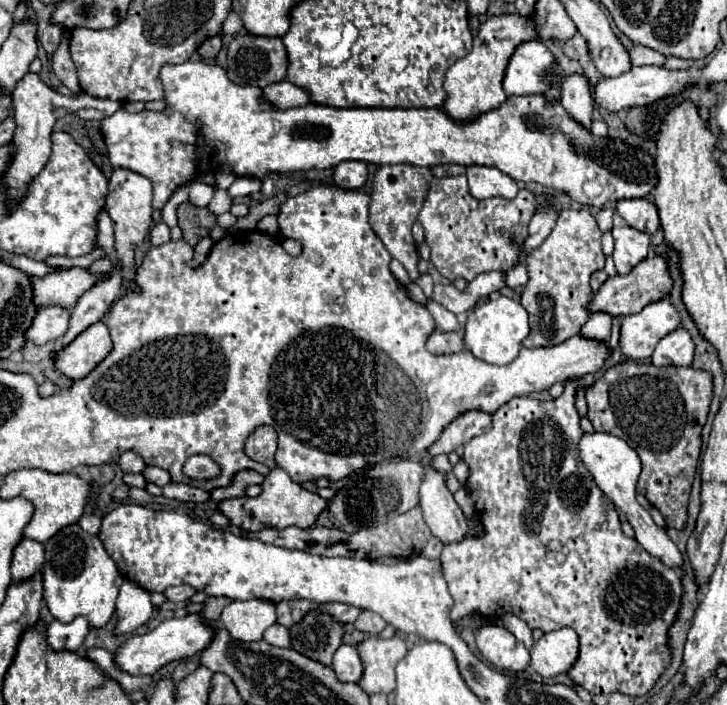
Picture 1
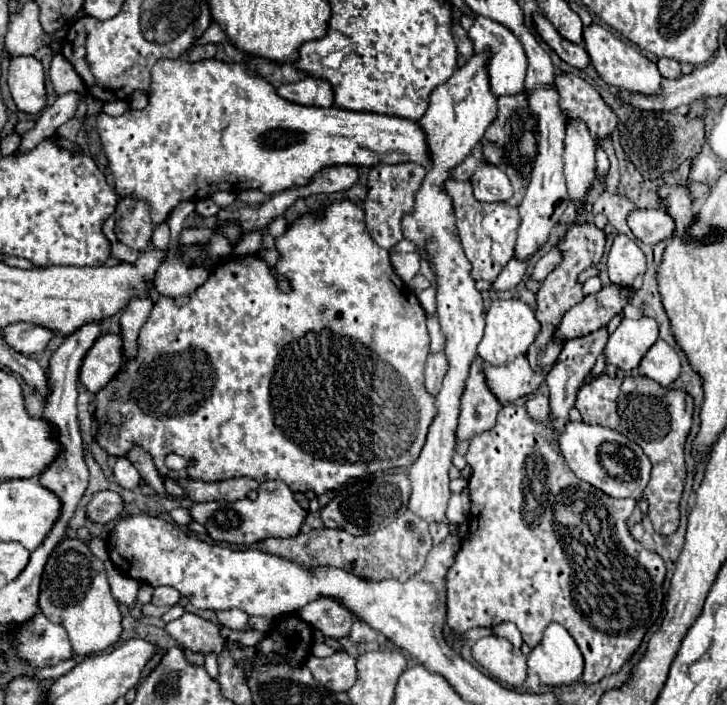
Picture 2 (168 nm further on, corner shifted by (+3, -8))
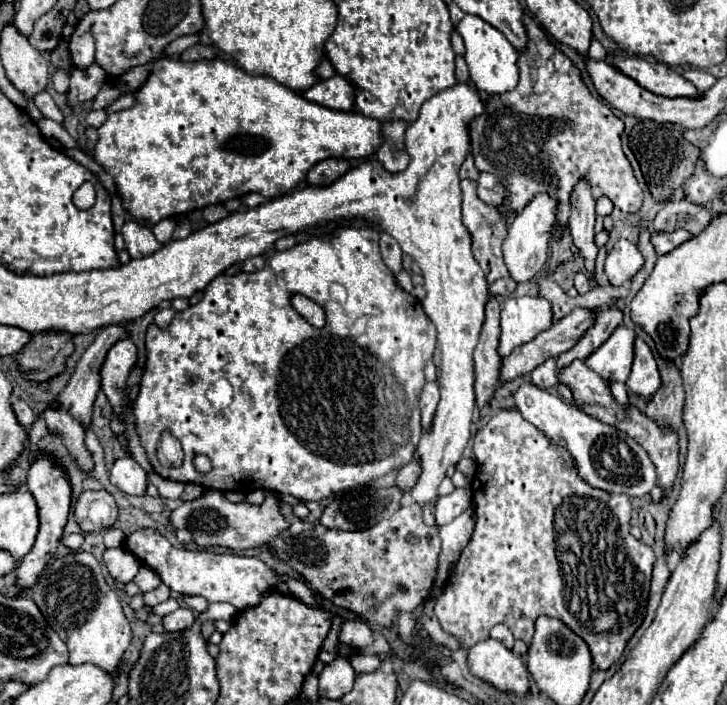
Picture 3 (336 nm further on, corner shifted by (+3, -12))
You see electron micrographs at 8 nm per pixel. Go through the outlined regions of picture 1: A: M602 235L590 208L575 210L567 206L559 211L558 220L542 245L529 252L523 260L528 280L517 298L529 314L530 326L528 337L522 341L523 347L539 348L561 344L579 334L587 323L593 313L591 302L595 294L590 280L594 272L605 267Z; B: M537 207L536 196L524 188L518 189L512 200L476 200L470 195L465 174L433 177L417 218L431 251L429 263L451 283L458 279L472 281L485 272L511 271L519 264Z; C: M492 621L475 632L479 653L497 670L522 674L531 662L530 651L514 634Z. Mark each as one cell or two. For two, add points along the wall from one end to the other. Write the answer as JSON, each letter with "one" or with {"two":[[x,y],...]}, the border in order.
{"A":"one","B":"one","C":"one"}

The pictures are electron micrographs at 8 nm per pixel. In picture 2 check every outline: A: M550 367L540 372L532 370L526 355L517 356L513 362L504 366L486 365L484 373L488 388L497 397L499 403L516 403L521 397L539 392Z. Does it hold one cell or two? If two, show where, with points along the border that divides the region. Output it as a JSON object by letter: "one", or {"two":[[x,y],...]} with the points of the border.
{"A":"one"}

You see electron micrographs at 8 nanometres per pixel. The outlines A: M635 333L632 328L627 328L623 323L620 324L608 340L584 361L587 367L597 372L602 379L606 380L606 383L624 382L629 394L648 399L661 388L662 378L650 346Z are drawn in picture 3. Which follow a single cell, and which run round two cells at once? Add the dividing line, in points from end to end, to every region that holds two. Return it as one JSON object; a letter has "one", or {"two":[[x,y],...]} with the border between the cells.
{"A":{"two":[[638,338],[634,341],[632,365],[626,382]]}}

